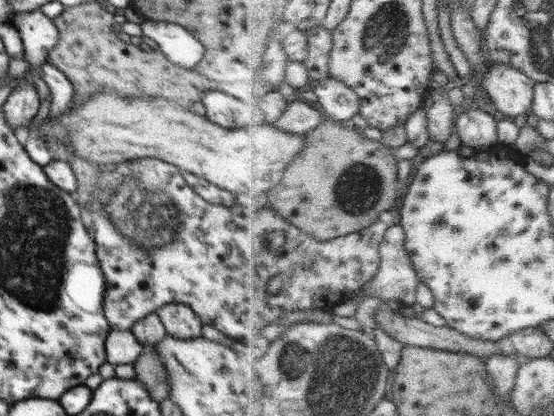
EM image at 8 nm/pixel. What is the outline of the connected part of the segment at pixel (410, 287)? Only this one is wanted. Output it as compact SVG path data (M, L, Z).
M400 223L391 227L382 241L381 245L382 263L380 263L380 273L368 281L364 286L366 295L379 297L382 301L395 300L402 302L404 306L416 304L418 301L418 285L422 278L418 275L413 256L408 248L408 235L404 224Z

